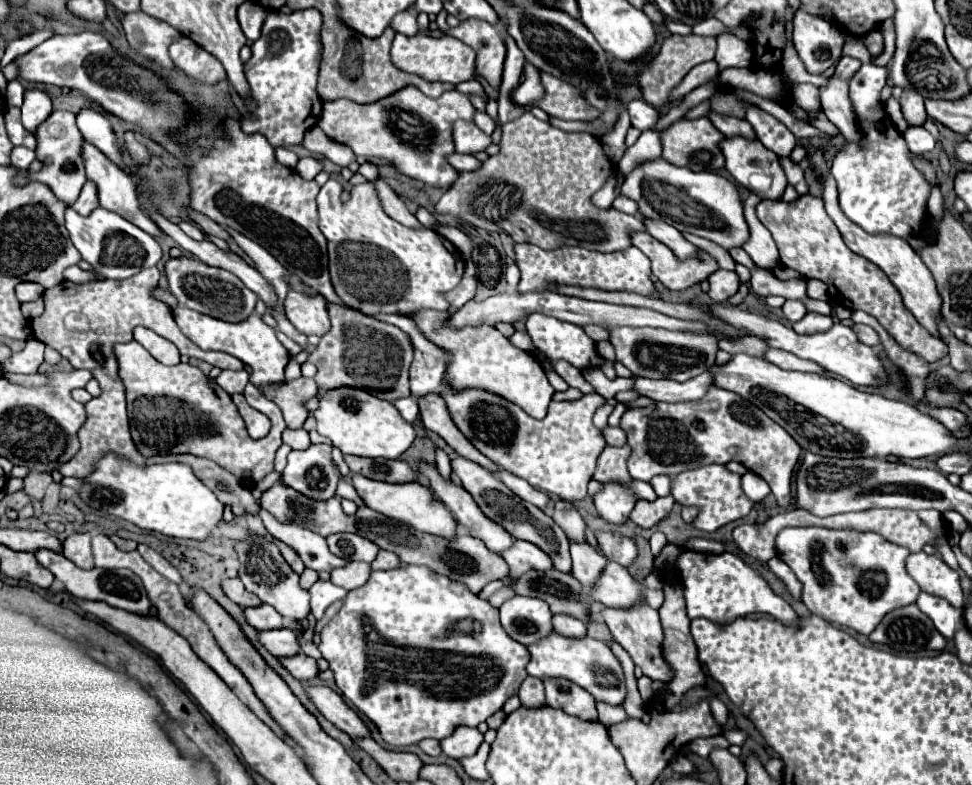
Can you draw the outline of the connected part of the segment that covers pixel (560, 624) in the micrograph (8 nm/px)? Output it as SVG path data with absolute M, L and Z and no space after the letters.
M554 615L552 619L554 631L566 637L584 637L586 635L586 625L570 615Z

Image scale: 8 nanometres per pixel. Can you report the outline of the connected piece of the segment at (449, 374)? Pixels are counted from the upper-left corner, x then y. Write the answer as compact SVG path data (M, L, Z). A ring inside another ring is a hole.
M414 311L410 317L416 321L418 329L426 339L434 345L444 347L450 355L444 381L452 389L484 389L494 391L494 395L502 395L510 403L522 407L530 417L544 419L548 405L554 395L554 387L548 383L544 367L540 361L518 347L514 347L496 327L492 325L478 325L478 327L462 327L452 329L446 325L450 319L450 311Z

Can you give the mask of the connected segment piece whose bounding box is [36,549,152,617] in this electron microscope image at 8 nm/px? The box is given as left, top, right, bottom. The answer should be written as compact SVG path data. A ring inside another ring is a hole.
M40 549L36 553L36 559L42 567L46 567L58 581L62 581L62 585L66 587L66 591L78 599L88 599L88 601L104 601L112 607L136 613L136 615L150 615L152 613L152 603L146 595L146 589L142 585L142 581L138 579L138 575L134 575L130 569L80 569L78 565L74 565L72 561L68 561L62 553L54 553L48 549Z

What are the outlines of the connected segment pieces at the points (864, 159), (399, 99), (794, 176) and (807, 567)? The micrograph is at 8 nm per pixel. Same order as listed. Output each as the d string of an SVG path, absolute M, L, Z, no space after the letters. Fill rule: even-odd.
M861 39L845 42L842 55L861 61L860 71L850 79L850 99L858 115L864 147L858 149L848 143L832 163L832 175L838 183L840 207L844 215L870 233L890 233L896 237L912 237L928 221L928 195L930 185L924 175L912 165L912 153L904 143L904 137L896 131L888 119L884 105L880 103L880 91L886 85L886 67L872 65L872 56Z
M406 87L370 105L358 105L348 99L324 103L318 127L332 141L350 147L356 157L386 159L404 175L430 187L450 187L458 177L458 171L446 161L454 153L452 123L458 119L472 121L474 111L470 95L446 91L438 99L430 99L416 87Z
M780 159L780 165L788 177L788 183L798 191L798 195L806 195L808 183L804 179L804 171L800 169L800 165L794 165L790 159Z
M786 527L776 537L776 551L778 551L778 557L794 571L794 575L802 583L802 601L810 609L810 613L822 615L824 619L842 627L850 627L862 635L870 635L886 613L898 607L916 603L920 595L918 583L906 573L906 567L904 567L904 561L910 555L910 551L906 547L886 541L882 535L872 531Z

